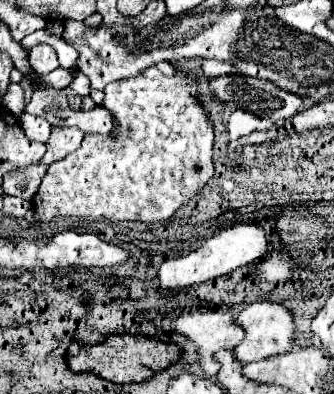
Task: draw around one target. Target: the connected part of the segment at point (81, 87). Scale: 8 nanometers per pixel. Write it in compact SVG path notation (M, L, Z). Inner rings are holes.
M72 69L72 83L70 83L70 91L74 91L76 95L88 95L90 93L90 83L88 77L84 77L80 71Z

